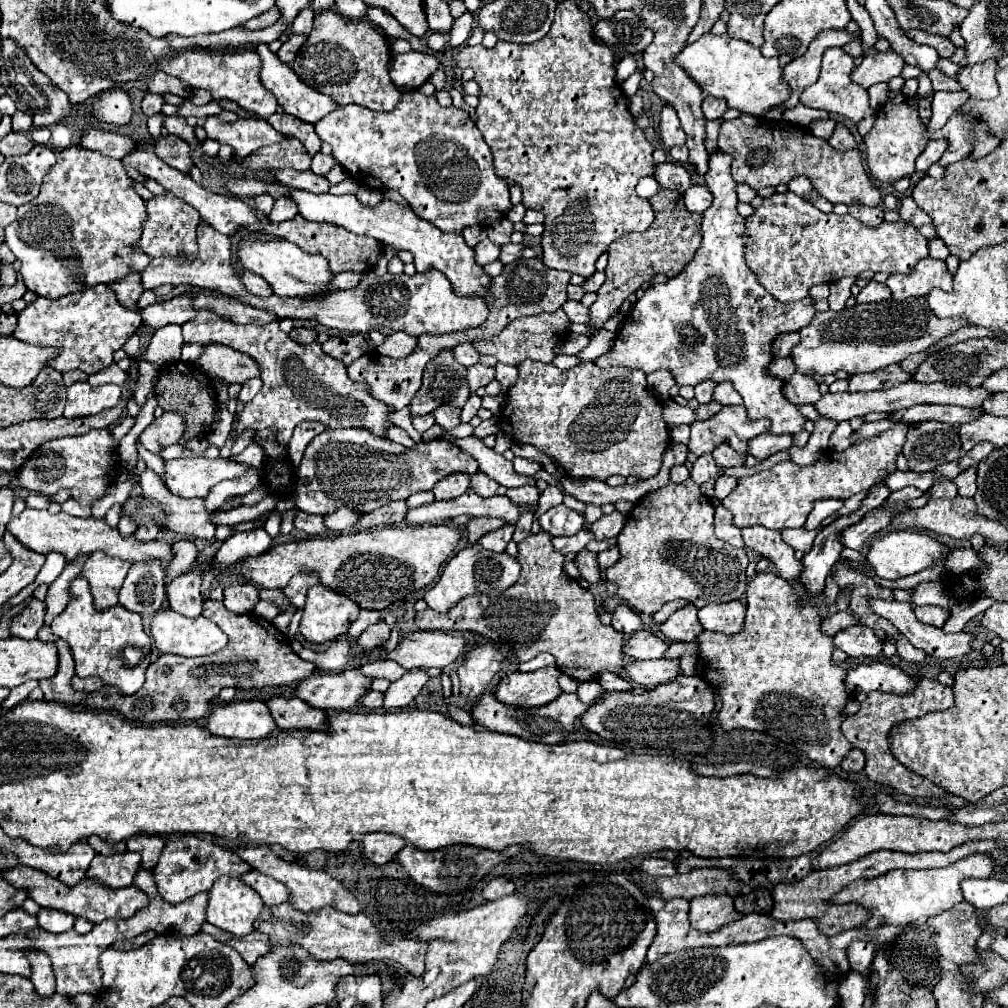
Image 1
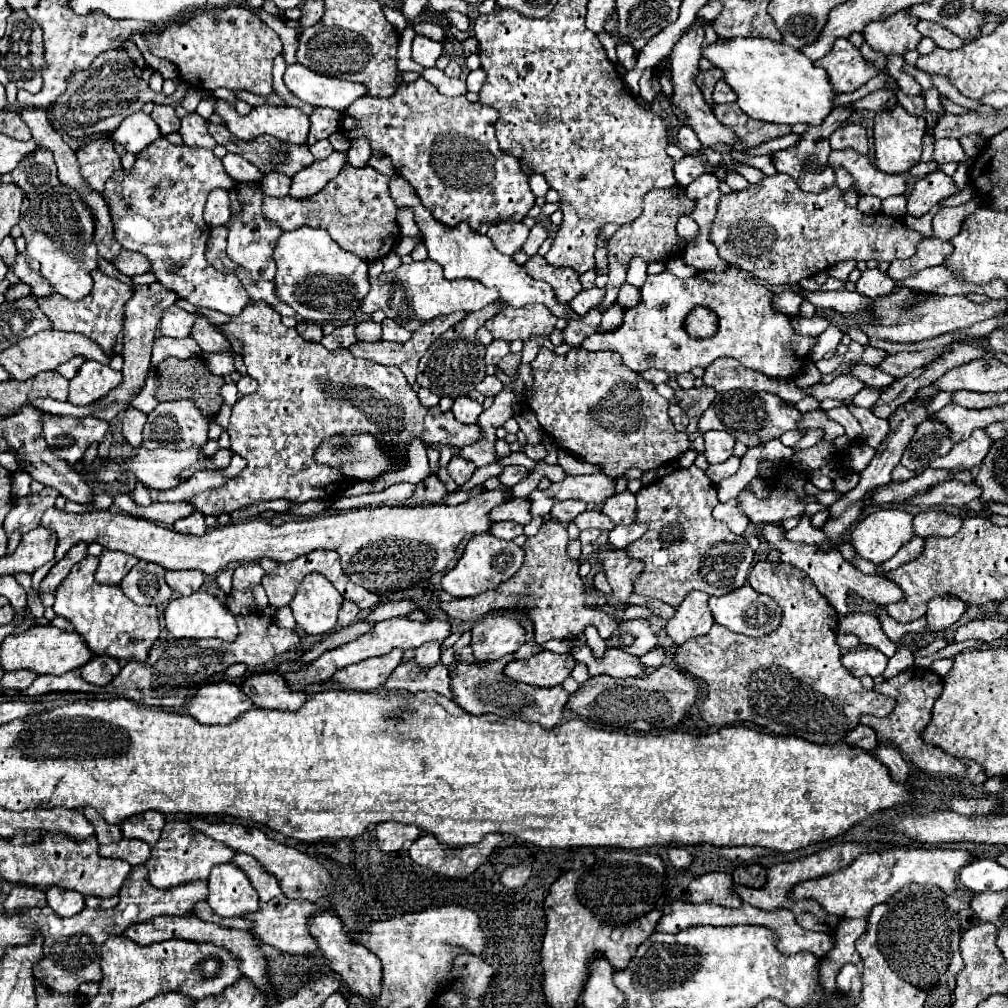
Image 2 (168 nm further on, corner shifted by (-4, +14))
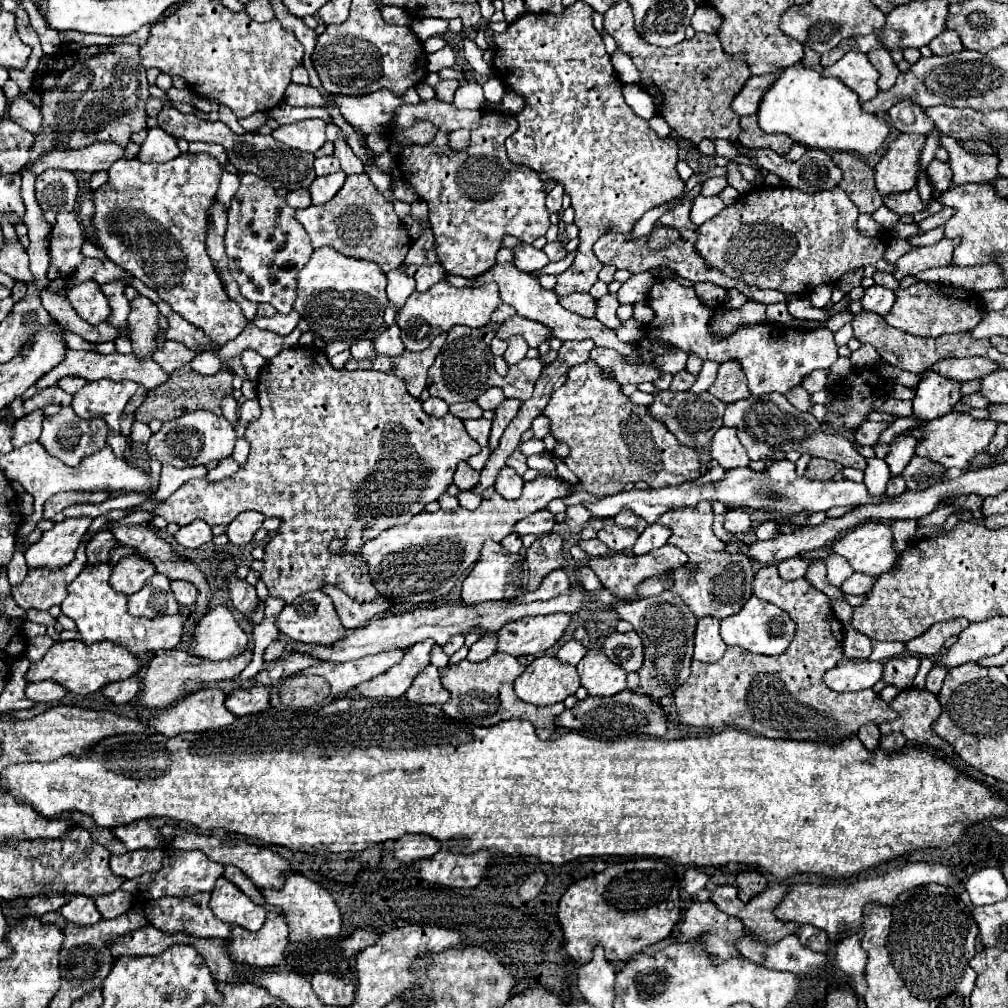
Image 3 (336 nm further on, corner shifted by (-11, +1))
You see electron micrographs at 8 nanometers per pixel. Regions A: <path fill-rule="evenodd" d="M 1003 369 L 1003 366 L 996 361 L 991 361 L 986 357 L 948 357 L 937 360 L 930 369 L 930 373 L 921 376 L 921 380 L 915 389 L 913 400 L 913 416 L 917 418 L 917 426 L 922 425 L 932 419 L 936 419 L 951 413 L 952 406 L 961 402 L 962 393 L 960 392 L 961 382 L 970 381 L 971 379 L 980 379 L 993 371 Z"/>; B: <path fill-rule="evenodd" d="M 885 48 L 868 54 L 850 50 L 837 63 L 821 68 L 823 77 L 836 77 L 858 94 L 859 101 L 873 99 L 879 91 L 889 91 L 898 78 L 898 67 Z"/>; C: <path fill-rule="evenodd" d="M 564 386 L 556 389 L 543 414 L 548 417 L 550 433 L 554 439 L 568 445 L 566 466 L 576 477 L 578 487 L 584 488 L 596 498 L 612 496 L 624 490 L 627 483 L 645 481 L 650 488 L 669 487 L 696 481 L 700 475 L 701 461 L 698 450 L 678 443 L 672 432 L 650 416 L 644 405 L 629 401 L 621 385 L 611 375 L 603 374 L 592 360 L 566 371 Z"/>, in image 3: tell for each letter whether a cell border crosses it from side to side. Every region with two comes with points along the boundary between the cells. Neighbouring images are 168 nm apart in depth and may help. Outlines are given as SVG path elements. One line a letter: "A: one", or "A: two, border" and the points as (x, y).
A: two, border (931, 372), (939, 373), (944, 377), (960, 382)
B: two, border (867, 54), (869, 62), (877, 71), (878, 78), (876, 83), (879, 90)
C: one

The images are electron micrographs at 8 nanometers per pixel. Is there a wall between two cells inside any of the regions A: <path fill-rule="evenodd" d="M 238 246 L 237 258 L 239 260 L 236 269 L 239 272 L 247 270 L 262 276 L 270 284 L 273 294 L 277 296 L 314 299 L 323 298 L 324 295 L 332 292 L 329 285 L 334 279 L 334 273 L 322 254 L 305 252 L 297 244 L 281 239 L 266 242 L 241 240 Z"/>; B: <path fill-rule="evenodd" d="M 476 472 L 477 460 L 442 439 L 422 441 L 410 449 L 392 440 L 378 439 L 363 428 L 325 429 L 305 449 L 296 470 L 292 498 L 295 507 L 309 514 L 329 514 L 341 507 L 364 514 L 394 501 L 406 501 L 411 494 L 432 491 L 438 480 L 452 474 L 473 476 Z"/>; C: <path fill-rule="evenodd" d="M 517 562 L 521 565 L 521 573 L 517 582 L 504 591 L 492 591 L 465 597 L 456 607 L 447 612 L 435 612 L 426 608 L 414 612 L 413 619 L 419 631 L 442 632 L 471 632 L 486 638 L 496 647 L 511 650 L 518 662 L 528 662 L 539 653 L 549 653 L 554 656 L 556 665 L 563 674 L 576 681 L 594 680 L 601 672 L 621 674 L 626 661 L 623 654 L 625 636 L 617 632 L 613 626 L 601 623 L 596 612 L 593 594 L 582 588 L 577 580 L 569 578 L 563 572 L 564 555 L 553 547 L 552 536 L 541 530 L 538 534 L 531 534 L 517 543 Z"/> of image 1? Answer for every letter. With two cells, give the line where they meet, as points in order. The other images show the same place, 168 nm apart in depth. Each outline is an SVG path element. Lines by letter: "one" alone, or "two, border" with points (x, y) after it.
A: one
B: one
C: one

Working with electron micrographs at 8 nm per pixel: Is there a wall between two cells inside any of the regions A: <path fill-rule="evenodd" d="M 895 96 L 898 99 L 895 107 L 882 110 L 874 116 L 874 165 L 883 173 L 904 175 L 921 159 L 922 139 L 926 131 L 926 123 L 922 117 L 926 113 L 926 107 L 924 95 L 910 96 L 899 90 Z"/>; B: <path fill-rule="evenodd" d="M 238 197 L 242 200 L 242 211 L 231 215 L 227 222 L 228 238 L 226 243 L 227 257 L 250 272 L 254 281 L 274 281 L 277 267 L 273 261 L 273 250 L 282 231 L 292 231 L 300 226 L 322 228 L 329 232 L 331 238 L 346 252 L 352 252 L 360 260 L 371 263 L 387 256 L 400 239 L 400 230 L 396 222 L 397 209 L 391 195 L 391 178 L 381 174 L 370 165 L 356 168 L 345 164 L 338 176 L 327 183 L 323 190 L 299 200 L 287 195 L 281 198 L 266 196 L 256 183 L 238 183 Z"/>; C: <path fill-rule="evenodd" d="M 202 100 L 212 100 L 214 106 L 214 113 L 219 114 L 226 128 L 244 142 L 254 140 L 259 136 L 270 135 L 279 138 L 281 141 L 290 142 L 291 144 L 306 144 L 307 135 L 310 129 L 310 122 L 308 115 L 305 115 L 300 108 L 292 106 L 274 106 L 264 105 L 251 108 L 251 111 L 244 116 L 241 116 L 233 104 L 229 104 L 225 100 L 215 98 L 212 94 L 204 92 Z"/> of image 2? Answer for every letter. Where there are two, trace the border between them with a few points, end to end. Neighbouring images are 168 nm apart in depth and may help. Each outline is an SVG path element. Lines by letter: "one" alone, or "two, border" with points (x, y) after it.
A: two, border (897, 103), (910, 114), (921, 119)
B: two, border (265, 194), (260, 205), (261, 212), (266, 219), (277, 225), (281, 231)
C: one

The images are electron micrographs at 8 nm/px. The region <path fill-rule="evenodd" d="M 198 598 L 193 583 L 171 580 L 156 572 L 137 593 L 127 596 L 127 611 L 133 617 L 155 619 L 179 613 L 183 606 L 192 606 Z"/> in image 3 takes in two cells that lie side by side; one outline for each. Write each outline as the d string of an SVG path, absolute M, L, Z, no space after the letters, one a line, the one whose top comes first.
M156 572L137 593L127 596L127 611L133 617L155 619L179 613L182 607L176 602L171 579Z
M171 580L170 585L172 588L172 594L176 598L176 602L183 606L192 606L196 603L198 598L198 589L193 583L183 580Z

